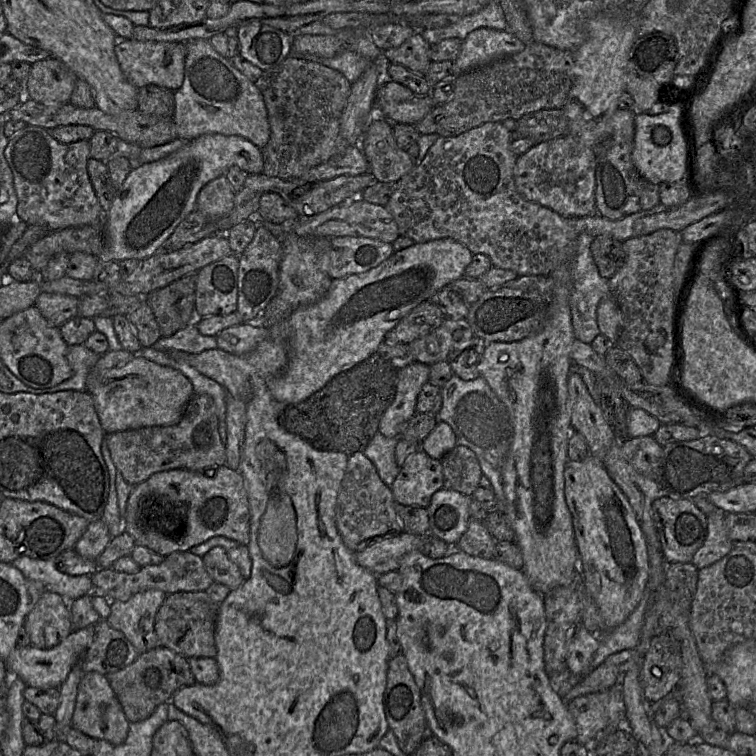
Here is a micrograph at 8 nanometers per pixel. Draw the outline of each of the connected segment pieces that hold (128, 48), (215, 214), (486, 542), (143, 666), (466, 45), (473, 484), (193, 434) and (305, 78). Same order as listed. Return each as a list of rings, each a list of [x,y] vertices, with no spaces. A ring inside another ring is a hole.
[[[127,38],[116,43],[115,55],[124,76],[138,89],[153,84],[176,91],[183,84],[186,55],[183,42],[138,41]]]
[[[226,174],[221,175],[207,183],[199,192],[196,209],[212,219],[223,217],[233,209],[235,195]]]
[[[471,519],[467,530],[452,548],[459,549],[469,555],[494,559],[493,552],[497,541],[489,533],[482,521]]]
[[[164,646],[141,652],[131,664],[119,671],[109,673],[106,677],[130,723],[146,720],[160,704],[171,703],[174,693],[180,688],[196,683],[188,659]]]
[[[479,28],[462,41],[460,53],[454,63],[462,72],[466,72],[497,58],[519,53],[526,45],[510,31]]]
[[[456,445],[441,459],[444,488],[471,496],[480,486],[483,472],[475,453],[463,445]]]
[[[194,394],[189,400],[181,420],[172,426],[149,426],[106,434],[105,439],[116,469],[124,480],[135,486],[151,475],[173,469],[186,469],[208,473],[212,468],[226,465],[226,448],[218,431],[218,416],[214,400],[207,394]]]
[[[289,55],[275,68],[263,71],[255,84],[263,96],[270,125],[269,141],[261,149],[264,163],[262,174],[285,180],[299,179],[305,172],[325,163],[338,153],[340,119],[351,87],[351,83],[341,72]]]

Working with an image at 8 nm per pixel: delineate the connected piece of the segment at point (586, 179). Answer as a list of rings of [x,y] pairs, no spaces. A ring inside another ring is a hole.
[[[570,135],[541,142],[518,156],[514,168],[517,191],[526,200],[545,206],[564,217],[591,217],[598,214],[596,207],[597,155],[592,148],[580,144]]]

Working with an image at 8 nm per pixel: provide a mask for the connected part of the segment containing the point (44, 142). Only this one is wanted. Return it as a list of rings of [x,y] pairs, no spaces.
[[[27,125],[9,138],[4,157],[12,171],[18,198],[16,219],[51,231],[102,224],[105,213],[87,171],[89,140],[62,144],[47,129]]]

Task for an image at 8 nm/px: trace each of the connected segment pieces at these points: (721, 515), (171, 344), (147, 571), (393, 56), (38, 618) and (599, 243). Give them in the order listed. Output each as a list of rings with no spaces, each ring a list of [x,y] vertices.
[[[716,509],[707,515],[707,535],[703,545],[695,553],[692,564],[698,569],[712,565],[725,557],[734,547],[725,525],[726,512]]]
[[[195,319],[172,336],[161,337],[151,347],[165,353],[178,350],[197,354],[205,350],[216,349],[217,340],[216,336],[201,335],[197,329]]]
[[[176,551],[164,557],[164,560],[156,565],[143,566],[136,573],[118,572],[110,568],[99,568],[91,575],[91,581],[94,586],[93,593],[102,594],[109,600],[126,601],[134,594],[143,592],[150,589],[157,589],[165,592],[166,594],[176,592],[196,592],[205,591],[214,582],[211,576],[208,574],[202,557],[193,554],[188,551]]]
[[[415,32],[402,45],[383,51],[391,62],[403,65],[413,72],[425,75],[431,63],[430,46],[420,32]]]
[[[44,591],[25,617],[23,629],[32,646],[50,649],[73,630],[69,601],[55,592]]]
[[[598,235],[594,238],[590,251],[601,277],[609,280],[623,266],[623,242],[609,235]]]

